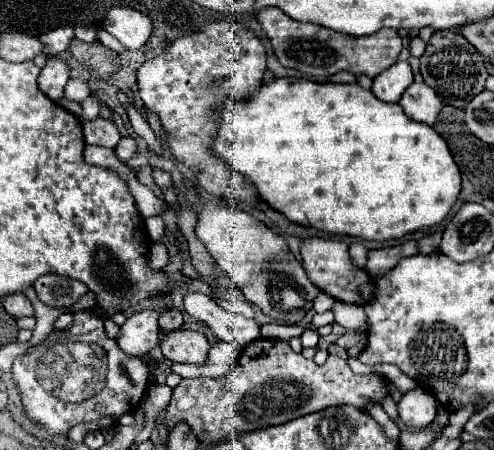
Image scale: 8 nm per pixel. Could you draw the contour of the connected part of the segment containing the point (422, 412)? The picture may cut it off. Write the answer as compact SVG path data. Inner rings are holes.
M416 388L402 396L402 400L398 402L398 412L400 412L400 420L412 432L424 430L436 418L436 398L428 390Z

